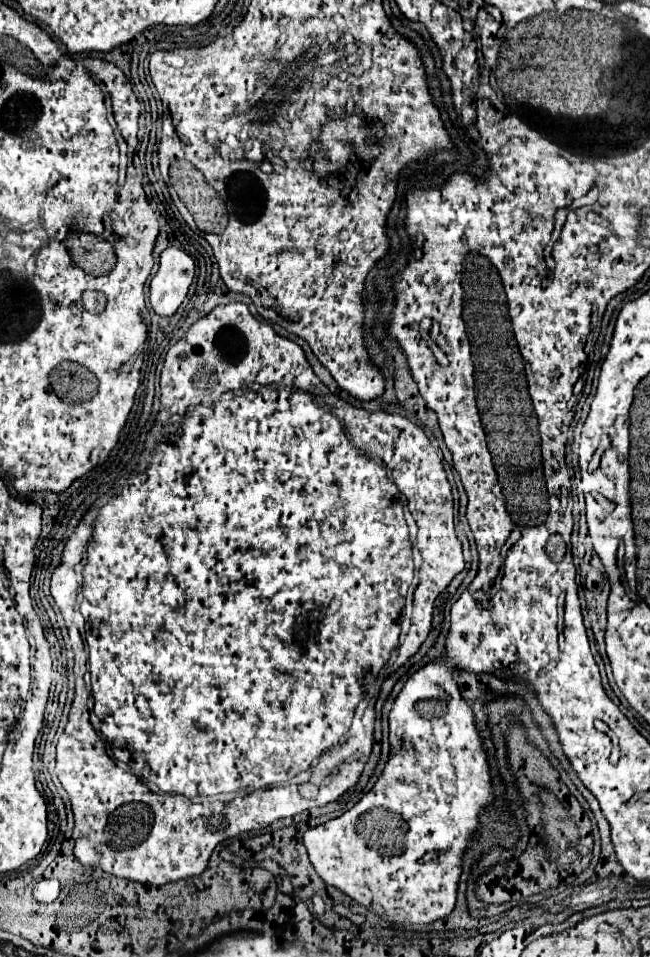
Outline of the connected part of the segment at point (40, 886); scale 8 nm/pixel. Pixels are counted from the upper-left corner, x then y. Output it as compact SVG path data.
M41 880L35 886L35 898L39 902L53 902L59 896L59 880Z

